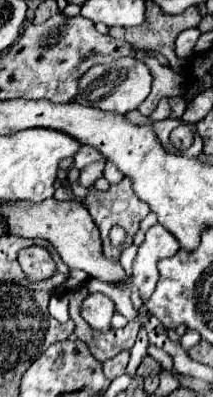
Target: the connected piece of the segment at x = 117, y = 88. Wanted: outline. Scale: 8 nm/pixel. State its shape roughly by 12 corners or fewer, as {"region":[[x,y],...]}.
{"region":[[129,55],[95,65],[75,101],[127,113],[151,93],[149,67]]}

